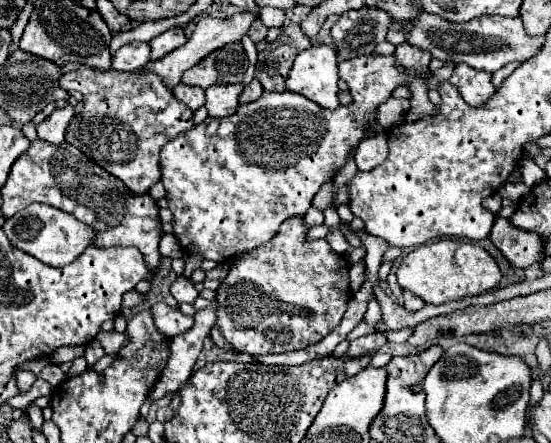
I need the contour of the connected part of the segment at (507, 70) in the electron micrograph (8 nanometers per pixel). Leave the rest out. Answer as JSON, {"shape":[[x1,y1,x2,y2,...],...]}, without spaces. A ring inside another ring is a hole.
{"shape":[[513,62,513,64,507,64,503,70,497,70,497,72,493,74,493,86,499,88,499,86,511,76,511,72,513,72,517,66,519,66,519,62]]}

